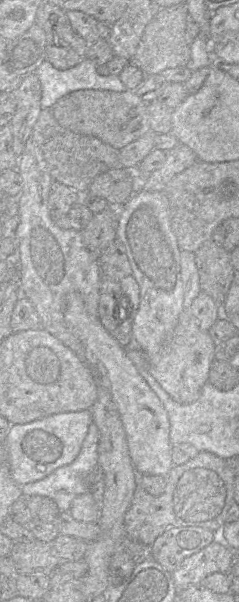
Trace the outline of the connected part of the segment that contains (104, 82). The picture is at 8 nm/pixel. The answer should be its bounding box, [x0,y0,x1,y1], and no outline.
[34,58,127,108]

